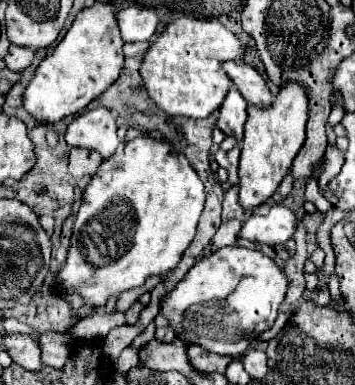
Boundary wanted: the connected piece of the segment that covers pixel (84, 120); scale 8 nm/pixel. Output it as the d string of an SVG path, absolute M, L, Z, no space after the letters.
M106 108L82 112L82 116L74 118L66 130L66 142L70 146L94 150L106 160L84 190L82 204L74 222L74 232L70 238L70 250L66 262L56 272L54 288L62 292L78 288L82 290L82 298L88 300L94 308L106 306L108 298L114 294L122 294L130 288L142 286L144 280L152 274L164 276L166 272L176 268L184 250L196 234L196 224L206 198L204 184L194 172L194 168L188 164L188 160L184 160L184 154L176 156L172 148L168 148L168 142L156 142L146 136L134 138L126 142L120 150L116 150L120 146L116 130L116 120Z

